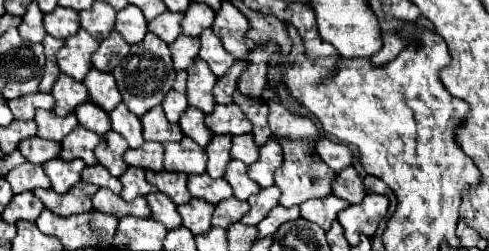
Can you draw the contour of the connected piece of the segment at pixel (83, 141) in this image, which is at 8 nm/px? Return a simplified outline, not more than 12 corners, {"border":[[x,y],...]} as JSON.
{"border":[[77,127],[61,141],[61,159],[97,165],[99,135]]}

